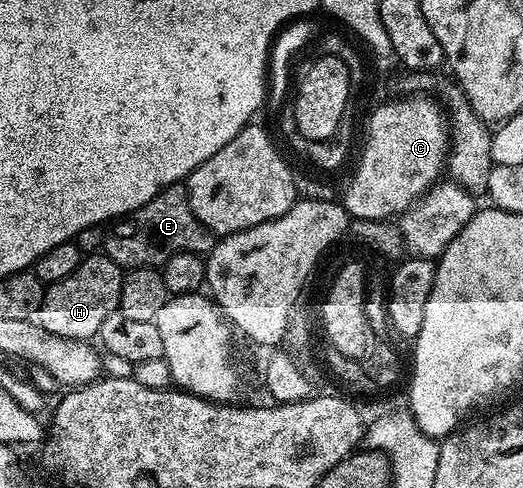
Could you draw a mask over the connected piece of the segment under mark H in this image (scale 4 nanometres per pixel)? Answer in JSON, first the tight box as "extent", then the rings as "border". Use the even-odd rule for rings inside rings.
{"extent":[39,252,123,340],"border":[[[104,252],[82,257],[79,268],[63,280],[48,283],[45,287],[39,321],[48,334],[64,338],[93,340],[100,335],[103,320],[119,309],[119,296],[123,288],[122,267],[115,264]]]}

